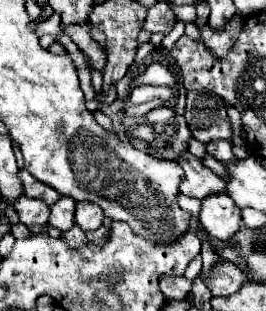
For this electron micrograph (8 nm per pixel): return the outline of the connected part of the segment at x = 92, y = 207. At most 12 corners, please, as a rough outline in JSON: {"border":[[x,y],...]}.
{"border":[[92,202],[76,204],[76,224],[82,230],[102,226],[104,210]]}

